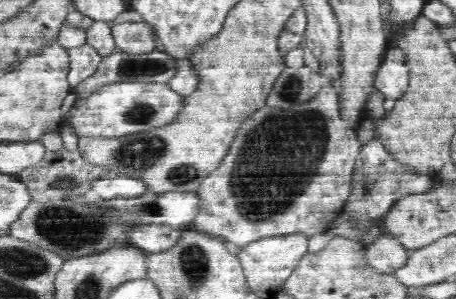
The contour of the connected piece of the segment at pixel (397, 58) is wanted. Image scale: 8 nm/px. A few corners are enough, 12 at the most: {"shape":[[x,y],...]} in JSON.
{"shape":[[388,47],[375,74],[384,98],[399,99],[408,90],[403,54]]}

